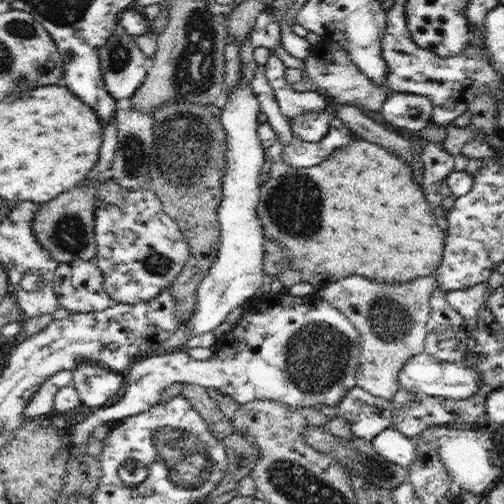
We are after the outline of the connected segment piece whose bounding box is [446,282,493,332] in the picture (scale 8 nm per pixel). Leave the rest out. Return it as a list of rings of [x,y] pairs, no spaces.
[[[482,282],[467,288],[466,290],[456,290],[446,293],[446,302],[460,312],[460,316],[466,320],[466,329],[472,331],[478,324],[478,312],[484,308],[488,297],[493,289],[488,282]]]

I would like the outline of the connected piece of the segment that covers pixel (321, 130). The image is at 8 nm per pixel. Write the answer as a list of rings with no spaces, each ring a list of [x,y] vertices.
[[[326,104],[326,107],[320,111],[312,109],[299,113],[288,121],[294,137],[302,141],[317,143],[326,137],[334,116],[336,116],[336,110],[332,105]]]

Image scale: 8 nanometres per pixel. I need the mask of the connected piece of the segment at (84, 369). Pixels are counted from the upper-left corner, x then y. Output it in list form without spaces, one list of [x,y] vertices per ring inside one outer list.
[[[94,362],[77,364],[73,372],[73,385],[82,405],[92,410],[103,407],[105,402],[119,390],[125,378]]]

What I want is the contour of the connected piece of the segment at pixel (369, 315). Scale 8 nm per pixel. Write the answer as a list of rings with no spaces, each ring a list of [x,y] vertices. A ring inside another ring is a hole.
[[[435,273],[404,283],[376,282],[372,278],[352,275],[316,292],[320,300],[340,309],[359,333],[360,357],[355,375],[358,387],[386,401],[396,395],[404,364],[425,352],[427,322],[431,316],[429,300],[437,286]]]

